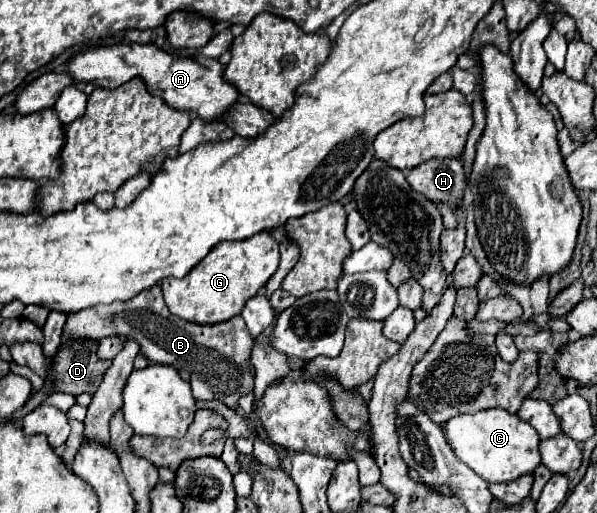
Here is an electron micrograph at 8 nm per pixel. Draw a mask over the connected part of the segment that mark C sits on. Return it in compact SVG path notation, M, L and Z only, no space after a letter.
M502 408L460 414L446 424L444 436L456 456L486 482L514 482L520 476L534 474L534 470L542 464L538 432L528 422Z

